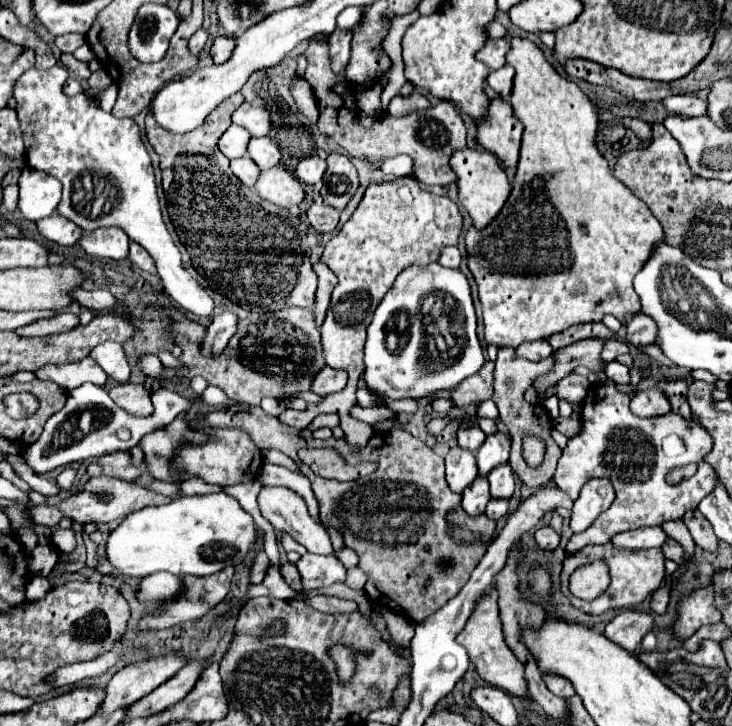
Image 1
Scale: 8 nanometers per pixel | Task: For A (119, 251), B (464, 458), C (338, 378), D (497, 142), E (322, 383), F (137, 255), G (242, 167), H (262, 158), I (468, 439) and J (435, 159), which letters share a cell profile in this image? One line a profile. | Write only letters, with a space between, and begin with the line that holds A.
A
B
C E
D
F
G
H
I
J

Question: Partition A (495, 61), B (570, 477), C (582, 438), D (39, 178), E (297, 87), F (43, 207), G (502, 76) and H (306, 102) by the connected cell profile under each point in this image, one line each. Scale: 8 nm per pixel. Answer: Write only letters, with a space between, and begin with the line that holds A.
A
B C
D F
E H
G

